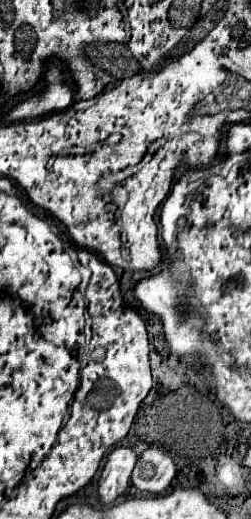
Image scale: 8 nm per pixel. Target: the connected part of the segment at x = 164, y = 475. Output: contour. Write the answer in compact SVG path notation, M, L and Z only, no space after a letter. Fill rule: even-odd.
M150 446L142 452L142 456L134 466L132 484L140 492L160 494L170 486L174 474L176 474L176 464L172 454L164 448Z

